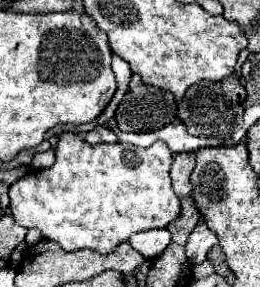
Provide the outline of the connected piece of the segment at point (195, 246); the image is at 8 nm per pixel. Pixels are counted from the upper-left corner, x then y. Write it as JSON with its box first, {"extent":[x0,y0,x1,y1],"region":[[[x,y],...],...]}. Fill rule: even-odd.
{"extent":[185,215,217,263],"region":[[[201,215],[197,227],[193,229],[193,233],[189,235],[189,241],[187,241],[187,247],[185,247],[185,253],[187,257],[191,259],[191,263],[201,263],[205,261],[207,257],[207,251],[217,245],[217,235],[213,235],[213,231],[209,231],[209,227],[205,225],[205,219]]]}

